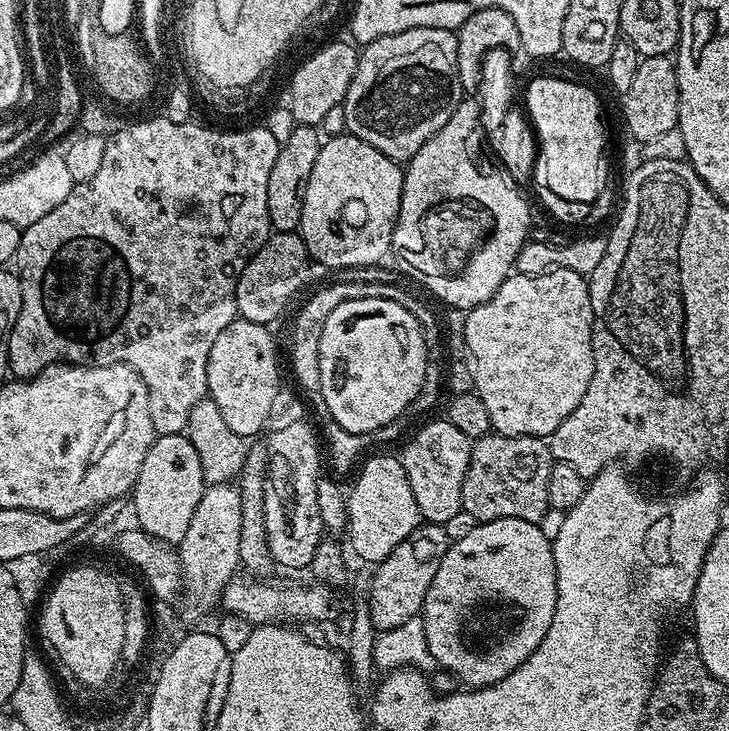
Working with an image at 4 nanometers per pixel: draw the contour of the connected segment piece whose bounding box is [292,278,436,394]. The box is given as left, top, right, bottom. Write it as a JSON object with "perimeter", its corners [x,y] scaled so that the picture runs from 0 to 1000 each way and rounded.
{"perimeter":[[[488,380],[487,383],[472,383],[468,389],[450,389],[446,394],[439,394],[417,417],[412,421],[412,428],[406,432],[406,445],[401,449],[401,509],[418,538],[425,538],[439,532],[440,528],[440,462],[442,446],[464,419],[476,410],[490,410],[491,408],[529,408],[551,424],[562,424],[565,435],[573,440],[578,456],[587,457],[598,446],[598,432],[593,428],[593,421],[587,416],[578,420],[569,412],[558,410],[553,399],[545,397],[542,389],[532,394],[499,394],[503,382]]]}

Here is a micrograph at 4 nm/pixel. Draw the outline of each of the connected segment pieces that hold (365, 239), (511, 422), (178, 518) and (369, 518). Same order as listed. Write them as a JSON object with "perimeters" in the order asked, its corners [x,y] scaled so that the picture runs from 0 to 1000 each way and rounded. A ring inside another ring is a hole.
{"perimeters":[[[[481,183],[471,186],[458,186],[446,190],[439,198],[439,209],[436,211],[436,222],[431,222],[431,233],[425,233],[425,249],[420,249],[420,265],[414,276],[414,298],[412,300],[412,311],[409,313],[412,324],[420,331],[420,342],[424,352],[429,357],[433,356],[444,367],[499,367],[520,363],[521,354],[527,349],[534,349],[538,337],[538,321],[543,313],[543,300],[549,291],[549,278],[551,276],[551,260],[554,259],[556,231],[550,228],[545,220],[538,219],[529,211],[524,211],[519,205],[513,205],[513,200],[508,200],[502,194],[497,194],[491,187]]],[[[760,367],[750,372],[741,372],[737,378],[716,378],[698,375],[683,391],[683,397],[667,413],[661,413],[654,421],[641,423],[636,438],[636,471],[639,486],[646,494],[649,509],[650,535],[661,544],[667,561],[672,566],[672,577],[676,587],[687,596],[739,596],[750,599],[757,595],[776,572],[798,550],[798,539],[804,539],[804,528],[809,528],[809,517],[815,512],[815,479],[812,477],[812,420],[809,419],[809,402],[807,401],[807,383],[796,378],[787,369]]],[[[257,595],[215,596],[206,616],[200,616],[195,643],[189,643],[187,662],[178,674],[181,695],[187,699],[185,715],[193,728],[224,744],[246,746],[281,669],[277,632],[272,632],[272,620],[261,610]]],[[[510,624],[492,636],[494,653],[483,662],[483,669],[476,669],[475,683],[477,685],[477,733],[476,748],[483,748],[483,755],[494,766],[501,766],[509,774],[520,773],[551,741],[551,736],[562,736],[565,726],[579,714],[573,687],[568,687],[568,670],[562,670],[562,654],[557,654],[553,628],[538,624]]]]}

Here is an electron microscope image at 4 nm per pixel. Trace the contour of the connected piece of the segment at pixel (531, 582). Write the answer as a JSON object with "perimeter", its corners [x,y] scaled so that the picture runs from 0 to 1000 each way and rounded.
{"perimeter":[[[683,709],[654,715],[647,721],[653,722],[645,724],[638,733],[631,733],[627,739],[624,735],[616,743],[612,758],[606,763],[606,774],[601,774],[601,785],[595,785],[595,796],[590,796],[590,807],[584,807],[584,824],[579,839],[587,893],[605,915],[615,918],[632,937],[643,943],[671,941],[705,917],[711,917],[711,911],[716,911],[716,906],[722,906],[722,900],[727,900],[727,895],[738,889],[738,878],[749,873],[749,862],[754,862],[763,828],[763,770],[757,756],[757,740],[749,736],[739,717],[728,717],[716,709]]]}

